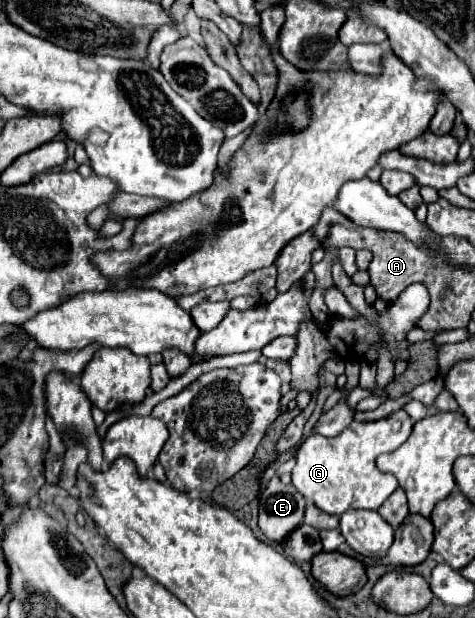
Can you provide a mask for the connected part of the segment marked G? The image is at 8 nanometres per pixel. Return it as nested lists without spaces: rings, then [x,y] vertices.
[[[396,411],[378,421],[352,421],[336,437],[310,435],[296,451],[292,485],[318,509],[330,515],[342,515],[348,509],[378,509],[398,487],[390,473],[376,469],[376,457],[398,449],[412,433],[412,419],[406,411]]]

